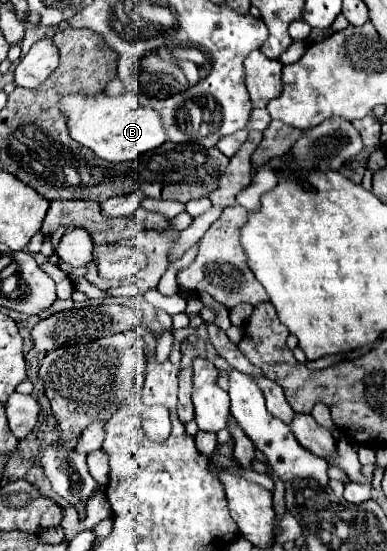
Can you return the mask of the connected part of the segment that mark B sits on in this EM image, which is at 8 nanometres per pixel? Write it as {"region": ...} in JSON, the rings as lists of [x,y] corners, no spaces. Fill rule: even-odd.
{"region":[[[105,93],[95,97],[65,95],[61,99],[61,111],[67,115],[71,139],[91,149],[99,159],[111,163],[131,161],[167,141],[161,115],[149,107],[141,107],[133,93],[123,93],[119,97],[109,97]]]}

